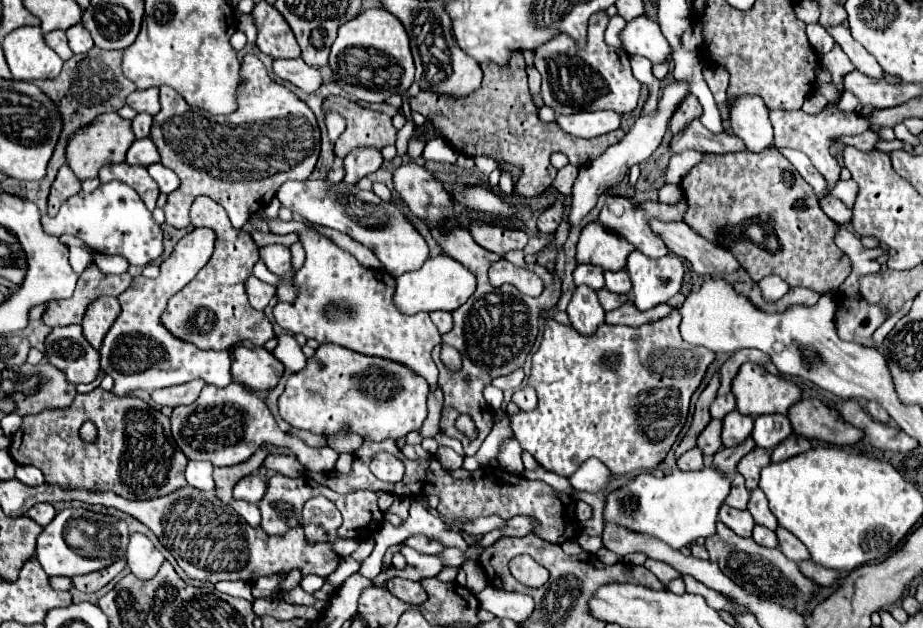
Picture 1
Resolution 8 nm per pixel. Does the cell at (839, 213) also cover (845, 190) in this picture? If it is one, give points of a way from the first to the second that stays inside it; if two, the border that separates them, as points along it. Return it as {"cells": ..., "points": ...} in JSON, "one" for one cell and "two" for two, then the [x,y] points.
{"cells":"two","points":[[830,194],[832,194],[833,197],[840,199],[848,208],[852,208]]}

